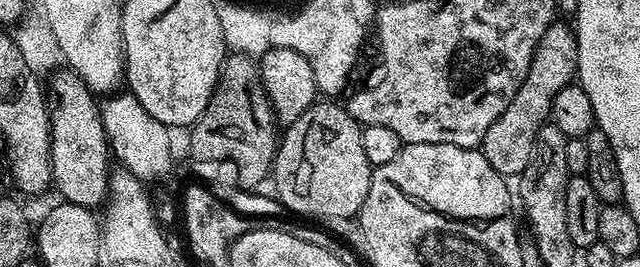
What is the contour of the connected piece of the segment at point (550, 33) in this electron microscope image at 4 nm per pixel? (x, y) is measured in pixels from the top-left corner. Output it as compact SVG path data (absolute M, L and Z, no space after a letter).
M560 24L547 28L541 38L541 45L535 48L535 56L531 60L531 68L527 68L527 80L519 84L519 92L515 92L515 100L507 104L503 116L487 128L487 136L483 136L480 151L487 164L495 168L495 172L506 176L519 176L527 168L527 160L531 160L531 148L535 148L535 136L539 136L539 128L550 121L549 105L559 88L570 85L577 76L577 35Z

